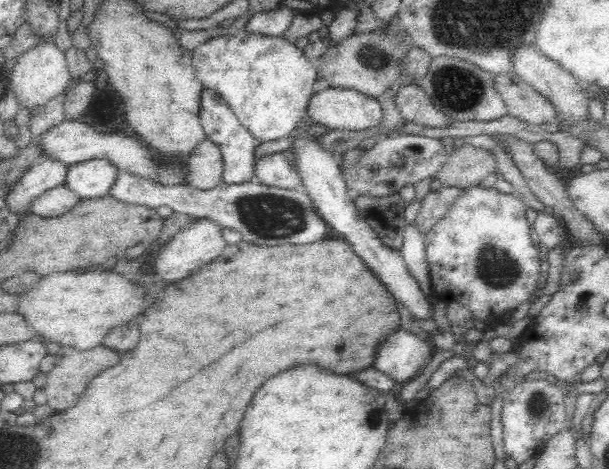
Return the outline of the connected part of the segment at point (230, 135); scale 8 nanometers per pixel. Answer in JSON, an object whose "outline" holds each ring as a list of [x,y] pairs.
{"outline":[[[204,87],[200,109],[200,121],[204,128],[205,137],[216,142],[222,152],[223,172],[221,180],[227,184],[242,184],[256,180],[256,149],[254,136],[239,122],[226,102],[214,91]]]}

